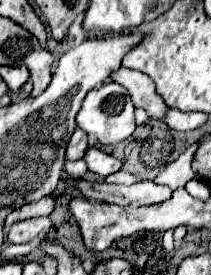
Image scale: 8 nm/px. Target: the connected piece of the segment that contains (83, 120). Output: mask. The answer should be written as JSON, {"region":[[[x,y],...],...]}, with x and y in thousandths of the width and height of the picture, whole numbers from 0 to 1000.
{"region":[[[502,302],[474,324],[436,324],[398,360],[398,382],[360,425],[360,447],[417,491],[445,491],[483,527],[540,527],[607,505],[645,469],[635,382],[616,367],[616,345],[597,338],[597,324],[578,324],[550,302]]]}

